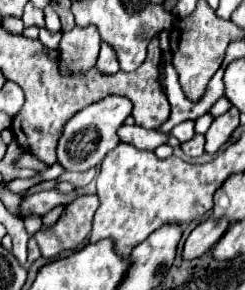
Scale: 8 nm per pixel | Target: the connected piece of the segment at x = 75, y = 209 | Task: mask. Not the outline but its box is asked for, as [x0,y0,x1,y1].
[35,194,99,258]

